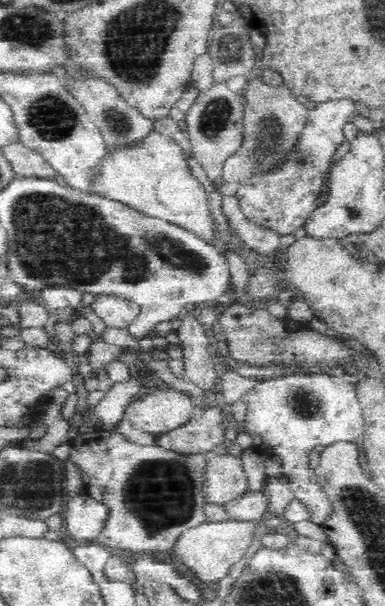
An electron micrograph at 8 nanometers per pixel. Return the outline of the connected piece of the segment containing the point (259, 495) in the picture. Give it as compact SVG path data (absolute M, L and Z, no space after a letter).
M263 490L248 491L239 498L224 504L228 520L248 521L255 520L266 514L269 508L269 499Z

